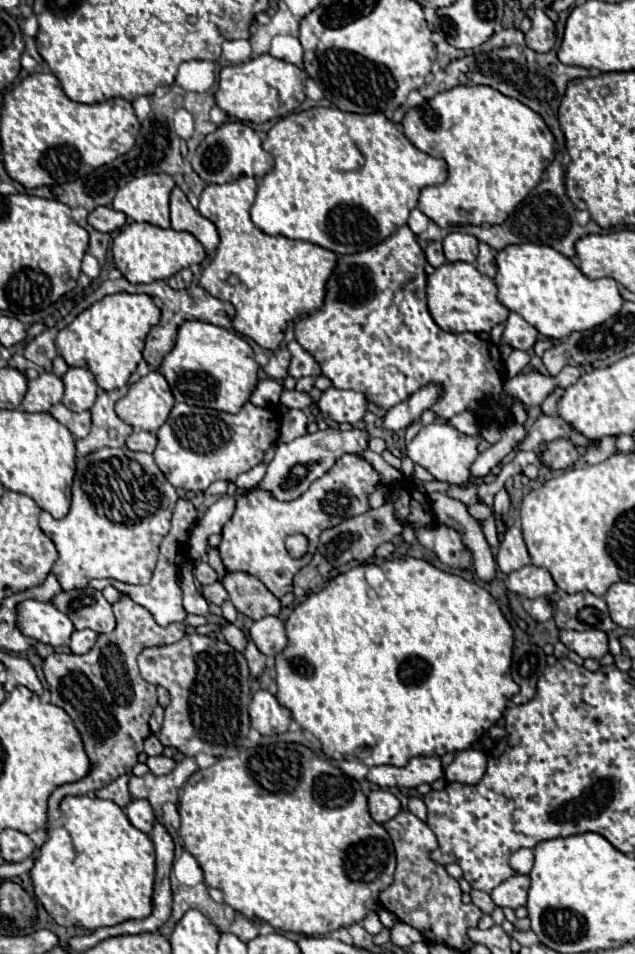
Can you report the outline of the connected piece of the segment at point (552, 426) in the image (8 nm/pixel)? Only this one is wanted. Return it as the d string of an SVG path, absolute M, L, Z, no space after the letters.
M541 413L533 425L531 431L527 435L527 439L523 440L517 447L515 447L507 456L505 456L500 464L505 465L511 462L520 451L534 451L540 450L541 441L553 441L557 437L567 437L577 445L587 445L587 439L583 439L575 429L571 429L569 423L565 423L561 417L549 417L545 413Z

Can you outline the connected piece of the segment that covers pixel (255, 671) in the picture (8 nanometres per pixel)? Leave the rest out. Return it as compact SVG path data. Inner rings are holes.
M249 641L249 645L247 645L247 649L245 649L245 659L247 659L247 663L249 663L249 671L251 671L251 677L255 677L255 679L261 679L261 675L265 673L265 669L267 669L267 657L255 647L255 643L253 641Z

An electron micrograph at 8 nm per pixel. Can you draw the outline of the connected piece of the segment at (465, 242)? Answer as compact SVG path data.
M449 233L443 239L443 253L445 259L455 263L455 261L465 261L475 265L477 259L477 239L467 233Z

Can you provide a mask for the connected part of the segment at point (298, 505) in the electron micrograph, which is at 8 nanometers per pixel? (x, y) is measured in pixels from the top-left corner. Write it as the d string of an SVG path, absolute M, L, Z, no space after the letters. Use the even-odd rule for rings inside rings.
M343 455L321 479L317 479L301 497L293 501L277 501L261 487L251 489L237 501L233 517L221 531L223 539L219 553L225 569L229 573L243 571L257 577L277 599L281 599L285 593L293 591L293 575L311 561L321 531L365 513L369 509L369 495L375 491L379 481L379 473L369 461L359 455ZM297 533L309 539L309 551L301 559L295 559L285 549L285 537Z

